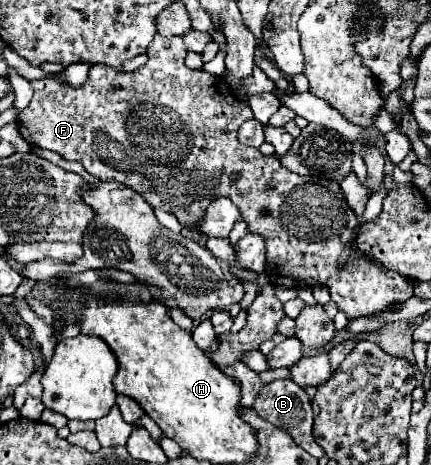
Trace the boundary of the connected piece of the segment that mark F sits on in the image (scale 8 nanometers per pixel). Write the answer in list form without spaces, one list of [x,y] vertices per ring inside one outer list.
[[[155,34],[145,54],[149,58],[147,64],[129,74],[103,64],[91,66],[87,82],[79,88],[59,82],[55,74],[33,80],[31,86],[35,94],[29,106],[17,116],[21,136],[29,144],[57,152],[65,160],[81,162],[89,174],[101,180],[123,182],[139,192],[153,208],[175,214],[177,220],[191,230],[199,226],[197,218],[205,214],[209,200],[215,196],[231,198],[249,224],[249,232],[265,238],[265,274],[269,276],[269,284],[283,288],[297,288],[301,282],[307,282],[307,286],[323,284],[329,288],[331,300],[345,312],[347,320],[381,314],[413,296],[413,282],[367,260],[357,250],[351,254],[345,268],[337,268],[337,258],[347,248],[353,238],[353,228],[357,226],[357,216],[347,206],[337,182],[293,174],[279,166],[279,156],[263,156],[257,148],[239,144],[237,130],[245,120],[253,118],[251,108],[235,98],[223,78],[205,70],[189,70],[183,64],[187,50],[181,36],[163,38]]]

